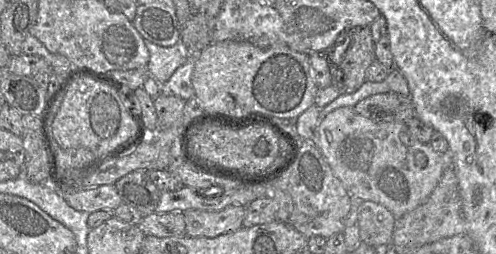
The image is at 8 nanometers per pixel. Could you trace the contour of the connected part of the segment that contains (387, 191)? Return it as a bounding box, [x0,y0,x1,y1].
[318,107,448,218]

